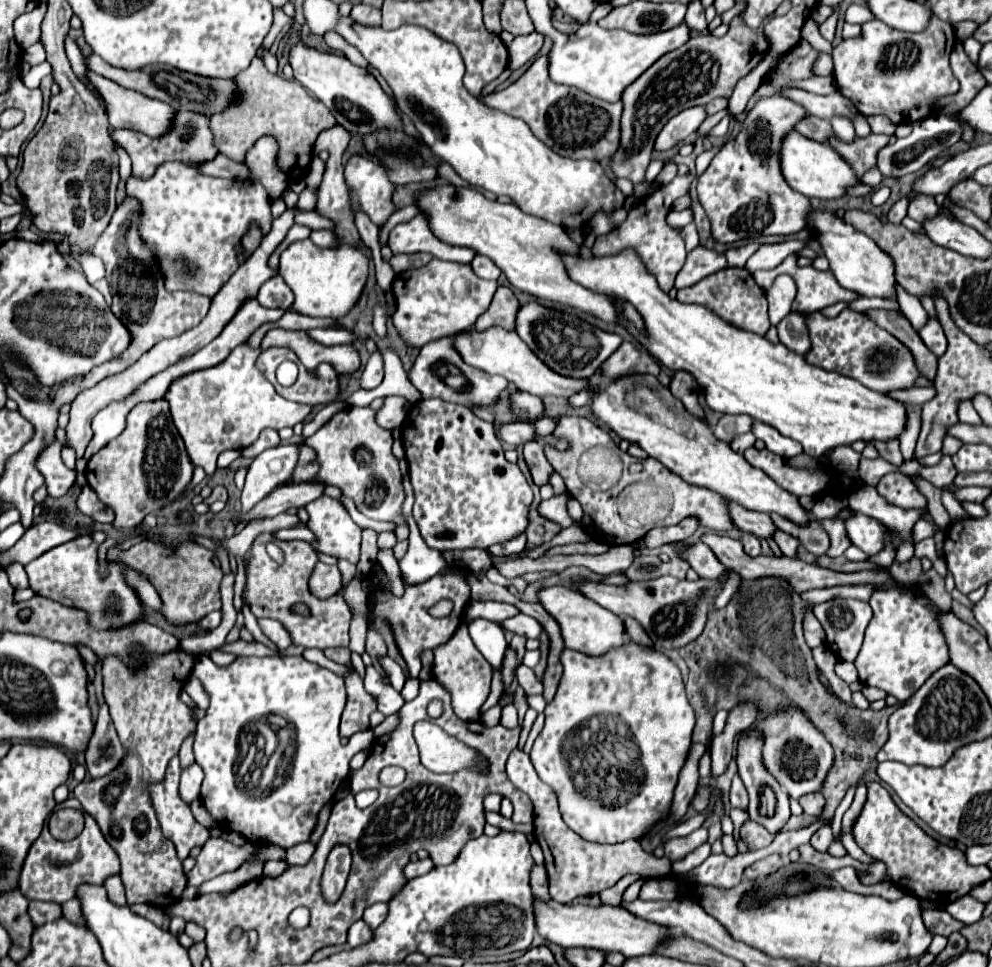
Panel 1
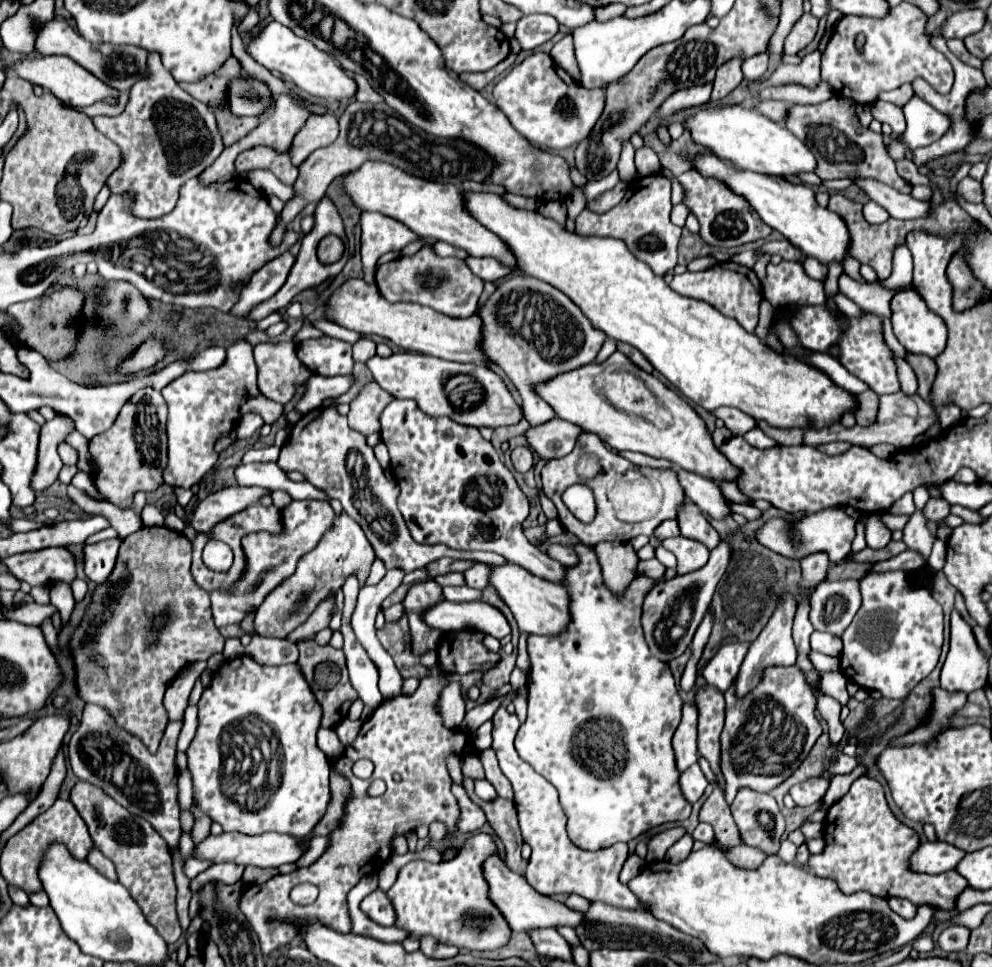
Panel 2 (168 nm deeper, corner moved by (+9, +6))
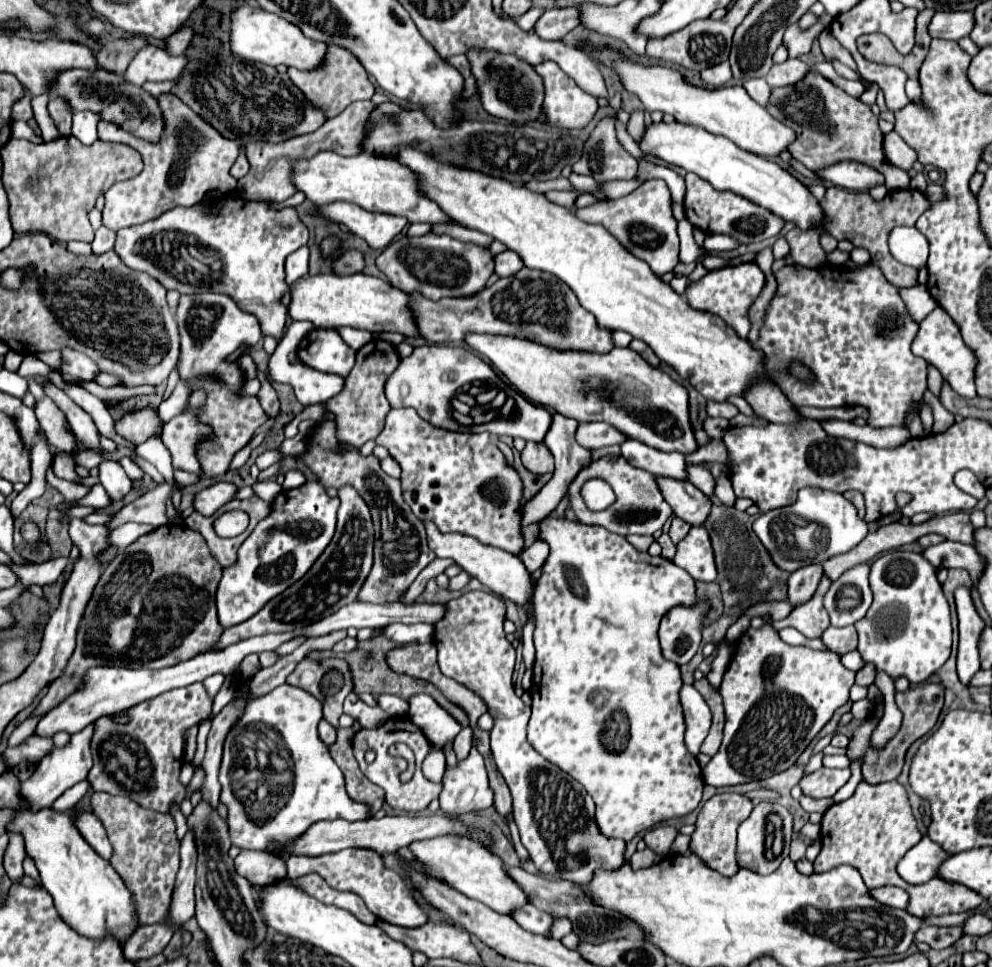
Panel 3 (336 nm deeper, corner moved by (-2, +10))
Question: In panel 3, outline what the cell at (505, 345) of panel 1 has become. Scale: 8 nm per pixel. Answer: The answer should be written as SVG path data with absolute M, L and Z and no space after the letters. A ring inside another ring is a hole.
M316 274L306 276L296 284L290 284L288 316L292 320L308 320L316 328L350 326L368 332L402 332L410 338L418 336L406 292L366 274L354 274L344 278L332 274Z

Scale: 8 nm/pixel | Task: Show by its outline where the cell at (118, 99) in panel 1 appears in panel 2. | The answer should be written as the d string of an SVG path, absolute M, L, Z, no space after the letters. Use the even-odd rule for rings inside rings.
M43 56L43 58L25 58L23 62L13 66L15 74L29 80L31 84L39 84L45 90L53 92L57 98L61 98L67 104L73 106L91 106L93 102L99 102L103 98L119 98L119 92L115 88L109 88L105 82L101 82L97 76L93 76L89 70L79 66L69 56Z

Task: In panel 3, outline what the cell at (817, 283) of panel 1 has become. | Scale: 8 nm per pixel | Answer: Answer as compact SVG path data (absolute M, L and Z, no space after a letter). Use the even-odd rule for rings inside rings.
M922 284L912 286L912 288L900 288L900 296L906 302L906 308L908 308L910 316L916 322L924 320L924 316L928 316L938 306L936 300L932 300L928 288L922 286Z

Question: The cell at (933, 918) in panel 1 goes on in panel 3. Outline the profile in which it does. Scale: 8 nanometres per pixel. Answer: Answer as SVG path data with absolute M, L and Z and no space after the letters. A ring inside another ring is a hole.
M896 886L874 888L868 894L874 900L880 900L880 904L884 904L884 906L892 906L892 908L906 908L908 906L908 894L902 888L896 888Z

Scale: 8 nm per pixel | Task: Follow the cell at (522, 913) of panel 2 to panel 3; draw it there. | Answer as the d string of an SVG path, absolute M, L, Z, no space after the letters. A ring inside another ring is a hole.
M440 836L440 838L432 838L432 840L412 842L408 848L410 848L414 860L426 868L428 876L432 876L436 880L440 878L454 890L462 892L464 896L468 896L472 900L478 900L478 902L490 906L492 910L496 910L500 914L510 914L514 908L528 904L528 898L518 888L518 884L514 880L508 880L504 862L494 852L482 848L480 844L476 844L468 838L464 840L458 836Z

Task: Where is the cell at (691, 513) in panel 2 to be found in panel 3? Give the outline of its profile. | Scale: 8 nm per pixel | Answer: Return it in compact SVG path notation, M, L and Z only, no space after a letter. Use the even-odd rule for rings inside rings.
M656 476L656 484L660 484L660 492L664 500L670 504L674 516L686 520L692 526L702 526L708 518L710 500L688 480L676 480L666 476Z

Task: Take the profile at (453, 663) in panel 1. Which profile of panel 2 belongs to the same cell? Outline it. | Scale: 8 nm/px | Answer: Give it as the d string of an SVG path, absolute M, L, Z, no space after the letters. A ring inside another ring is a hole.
M453 682L443 690L441 698L441 710L443 710L443 722L449 728L455 728L465 718L465 694L461 682Z

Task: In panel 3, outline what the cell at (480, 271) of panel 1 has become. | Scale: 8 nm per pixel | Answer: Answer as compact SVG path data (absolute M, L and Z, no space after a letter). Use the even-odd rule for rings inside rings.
M506 250L506 252L496 256L496 268L494 270L498 276L512 276L512 272L518 272L522 266L524 264L522 264L520 256L516 256L516 252L512 252L512 250Z

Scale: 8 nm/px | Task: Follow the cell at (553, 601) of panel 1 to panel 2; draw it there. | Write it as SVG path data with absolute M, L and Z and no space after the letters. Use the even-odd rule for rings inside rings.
M505 564L505 566L493 566L489 582L495 584L499 590L499 596L507 602L511 612L517 618L519 630L529 634L547 634L557 636L559 632L565 632L569 626L569 594L563 586L553 584L549 580L541 580L539 576L533 576L525 568L517 568L517 564Z

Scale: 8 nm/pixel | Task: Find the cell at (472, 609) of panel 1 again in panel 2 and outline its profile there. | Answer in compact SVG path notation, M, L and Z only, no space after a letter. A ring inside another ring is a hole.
M445 586L443 588L443 594L449 602L475 602L475 600L481 600L481 592L475 590L475 588L469 588L469 586L459 586L459 588L453 588L453 586Z

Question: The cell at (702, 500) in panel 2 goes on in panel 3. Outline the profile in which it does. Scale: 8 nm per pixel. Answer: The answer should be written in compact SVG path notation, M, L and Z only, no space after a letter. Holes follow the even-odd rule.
M626 440L622 446L622 456L638 468L648 470L650 474L670 476L670 478L686 478L686 464L682 454L660 452L656 448L648 448L648 444L640 444L636 440Z

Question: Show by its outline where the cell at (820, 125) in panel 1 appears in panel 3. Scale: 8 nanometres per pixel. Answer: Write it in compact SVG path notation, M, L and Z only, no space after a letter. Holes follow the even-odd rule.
M756 78L756 80L746 80L744 84L744 90L748 92L748 96L752 98L752 100L756 100L758 104L768 104L768 96L770 96L770 88L768 88L768 84L766 84L766 80L764 78Z

